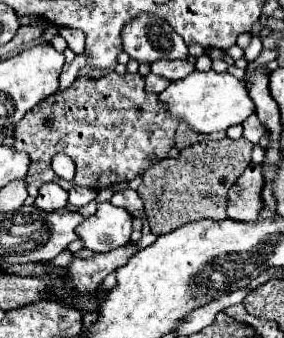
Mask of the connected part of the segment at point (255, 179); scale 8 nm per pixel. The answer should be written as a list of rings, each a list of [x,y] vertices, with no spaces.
[[[249,165],[227,193],[227,217],[233,221],[255,221],[263,207],[259,197],[261,187],[261,165]]]

